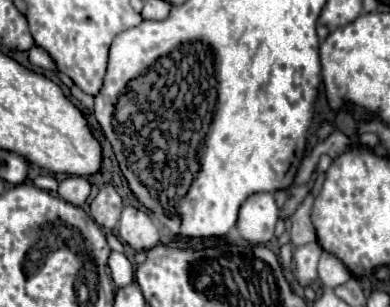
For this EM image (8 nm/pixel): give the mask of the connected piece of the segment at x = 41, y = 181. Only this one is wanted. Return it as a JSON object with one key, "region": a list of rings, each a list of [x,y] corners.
{"region":[[[38,175],[34,179],[34,185],[36,187],[42,187],[46,191],[52,191],[52,193],[56,193],[56,189],[58,189],[58,181],[56,181],[54,175]]]}

